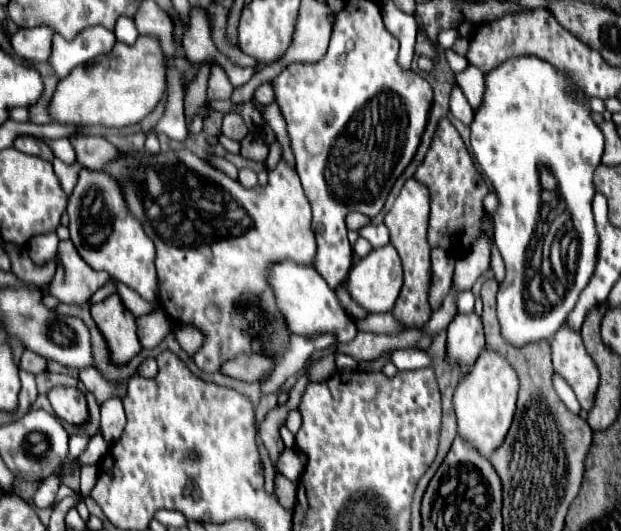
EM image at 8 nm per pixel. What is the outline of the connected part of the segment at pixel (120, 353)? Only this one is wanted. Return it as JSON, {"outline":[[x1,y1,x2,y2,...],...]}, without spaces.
{"outline":[[110,294,104,302,92,306,92,318,106,336,114,362,128,362,140,352,140,340,136,334,136,318,124,308,118,294]]}

